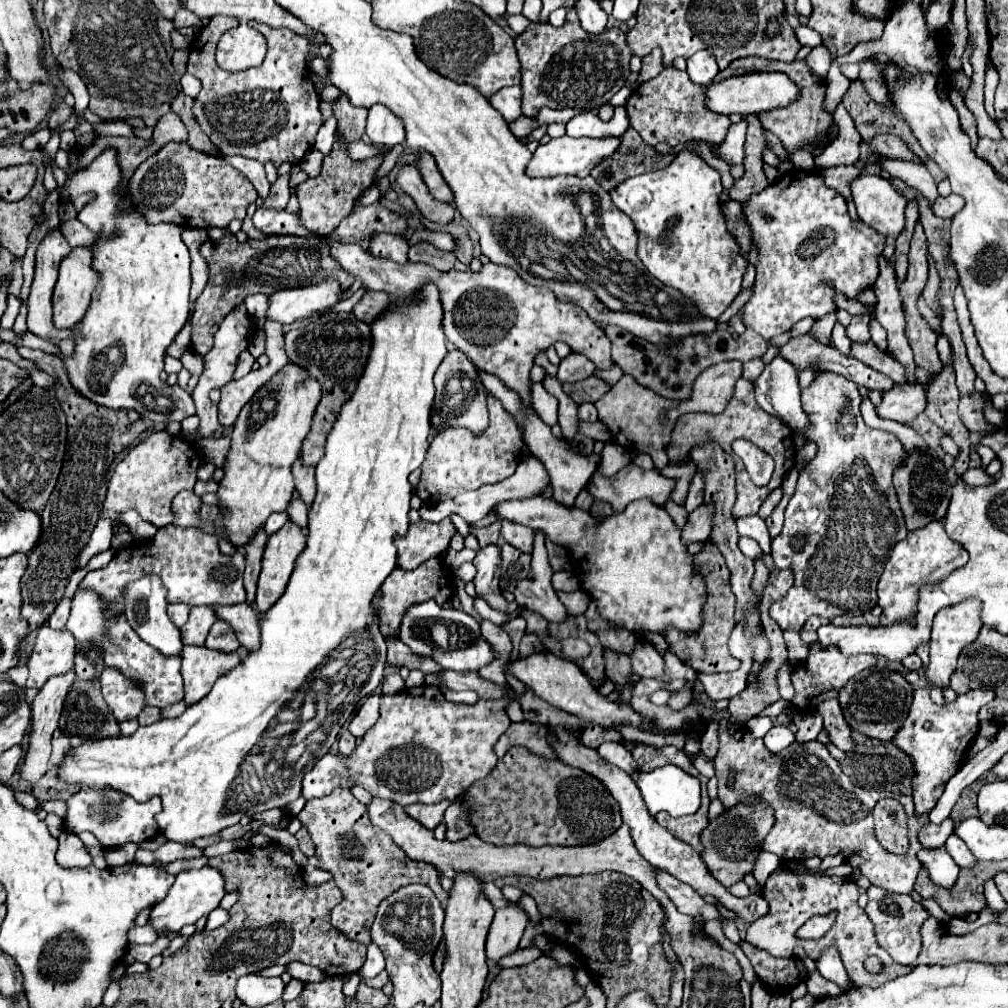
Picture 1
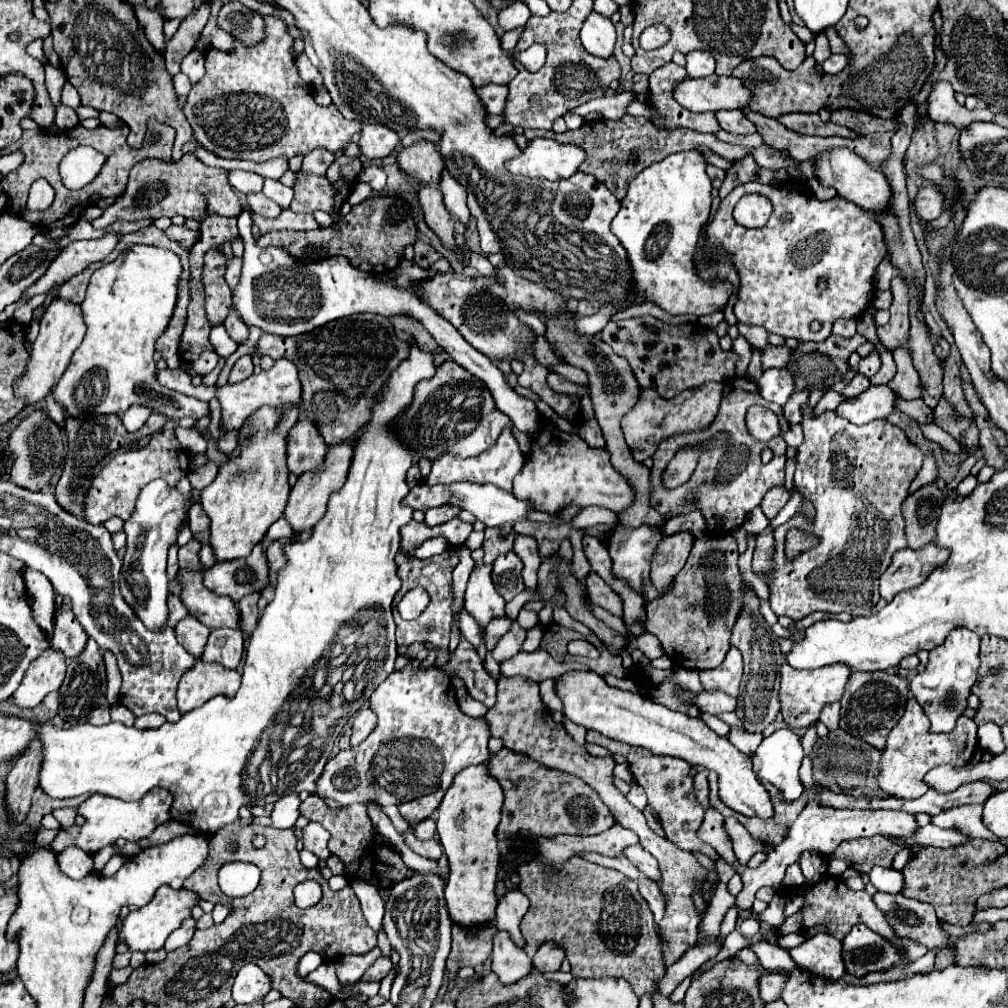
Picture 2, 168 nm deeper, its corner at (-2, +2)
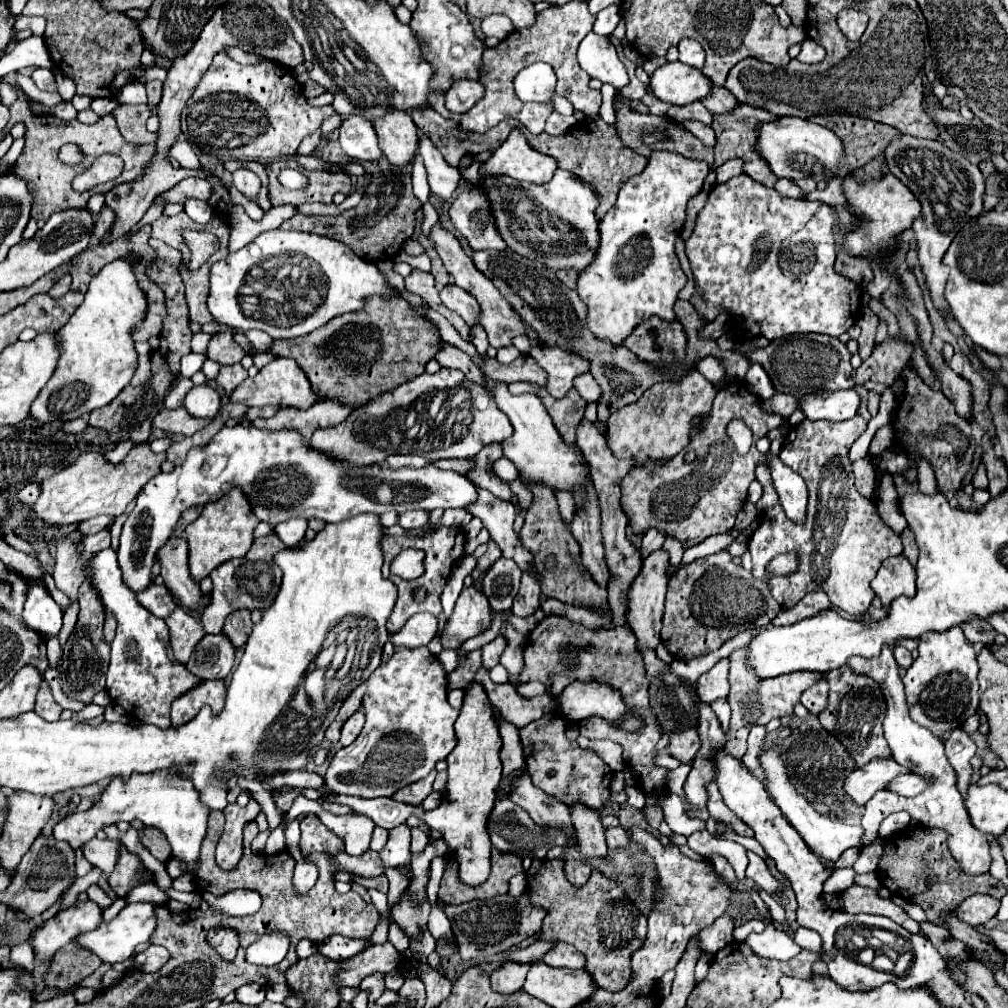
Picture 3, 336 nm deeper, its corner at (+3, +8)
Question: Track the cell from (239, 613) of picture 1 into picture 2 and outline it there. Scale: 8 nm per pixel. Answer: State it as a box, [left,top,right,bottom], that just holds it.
[179,571,239,629]

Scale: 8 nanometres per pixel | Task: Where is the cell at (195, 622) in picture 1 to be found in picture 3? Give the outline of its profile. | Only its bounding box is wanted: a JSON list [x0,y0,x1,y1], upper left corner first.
[166,607,204,663]

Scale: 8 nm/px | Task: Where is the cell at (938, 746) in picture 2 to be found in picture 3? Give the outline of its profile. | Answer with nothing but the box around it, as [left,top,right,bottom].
[844,755,906,805]

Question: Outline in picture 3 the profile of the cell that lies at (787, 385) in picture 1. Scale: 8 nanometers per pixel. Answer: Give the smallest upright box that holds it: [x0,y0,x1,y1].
[746,363,774,399]

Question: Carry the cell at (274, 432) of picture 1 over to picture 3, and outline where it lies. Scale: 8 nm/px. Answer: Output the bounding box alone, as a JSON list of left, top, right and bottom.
[186,487,260,581]

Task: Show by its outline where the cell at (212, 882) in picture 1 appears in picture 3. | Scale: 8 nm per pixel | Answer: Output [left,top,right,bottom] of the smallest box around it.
[76,903,156,963]

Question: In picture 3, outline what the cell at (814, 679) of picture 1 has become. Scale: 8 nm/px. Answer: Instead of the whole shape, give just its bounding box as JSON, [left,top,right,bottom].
[758,671,822,725]

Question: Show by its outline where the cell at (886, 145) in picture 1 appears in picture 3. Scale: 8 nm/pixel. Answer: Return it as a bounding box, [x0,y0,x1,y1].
[712,105,780,187]

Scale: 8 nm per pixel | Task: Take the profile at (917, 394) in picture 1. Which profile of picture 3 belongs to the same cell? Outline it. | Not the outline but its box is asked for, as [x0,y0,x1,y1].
[800,389,860,421]

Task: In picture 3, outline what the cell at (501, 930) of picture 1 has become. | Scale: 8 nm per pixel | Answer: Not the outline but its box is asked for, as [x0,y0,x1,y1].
[490,963,530,993]

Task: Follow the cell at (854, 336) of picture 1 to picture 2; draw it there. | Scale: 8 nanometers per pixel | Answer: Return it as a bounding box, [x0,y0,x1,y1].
[785,335,865,391]

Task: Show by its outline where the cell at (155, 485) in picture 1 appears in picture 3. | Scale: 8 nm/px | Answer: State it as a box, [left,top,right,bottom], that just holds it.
[34,443,166,525]

